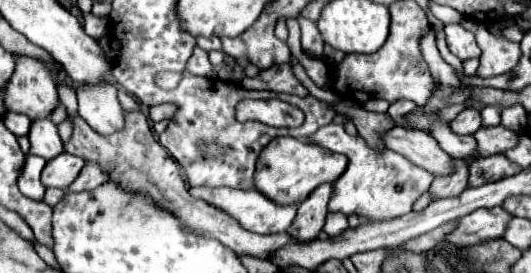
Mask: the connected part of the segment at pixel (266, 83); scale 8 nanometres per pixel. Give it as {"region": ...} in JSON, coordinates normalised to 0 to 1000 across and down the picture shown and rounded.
{"region":[[[520,238],[508,245],[505,260],[493,260],[482,289],[460,282],[456,319],[463,326],[508,326],[508,333],[527,333],[527,341],[550,341],[574,355],[582,344],[580,330],[557,289],[557,275],[550,267],[546,238]]]}

